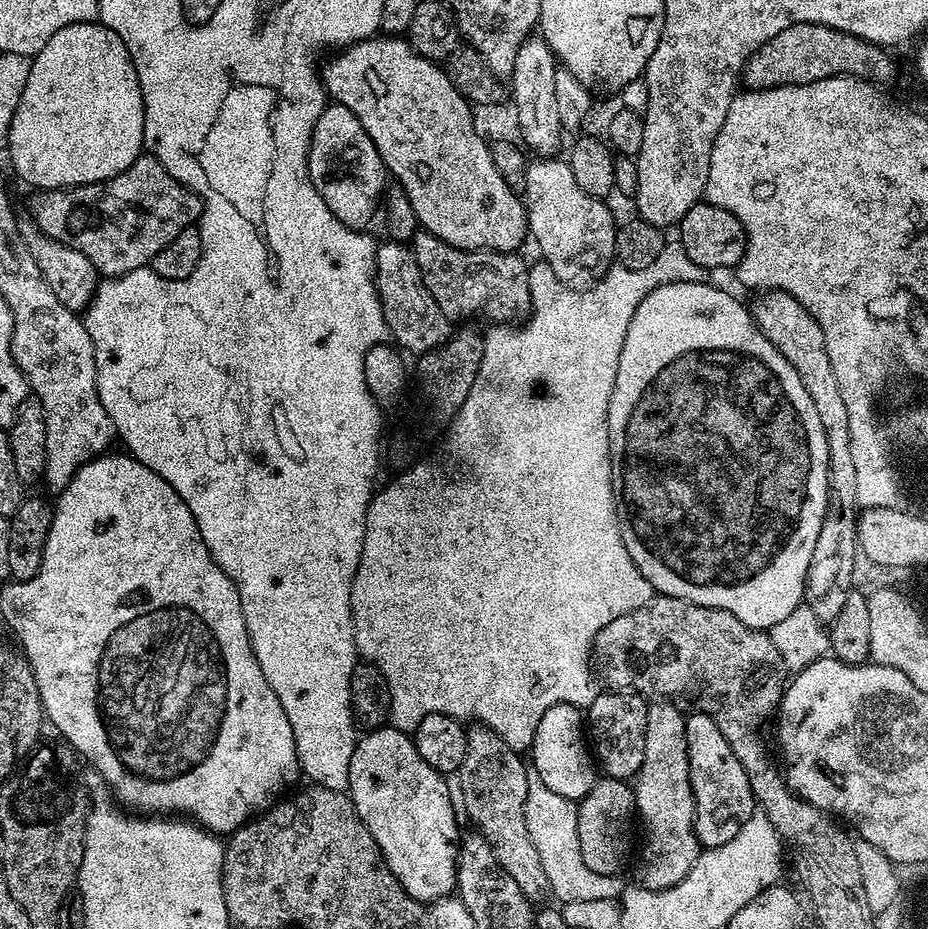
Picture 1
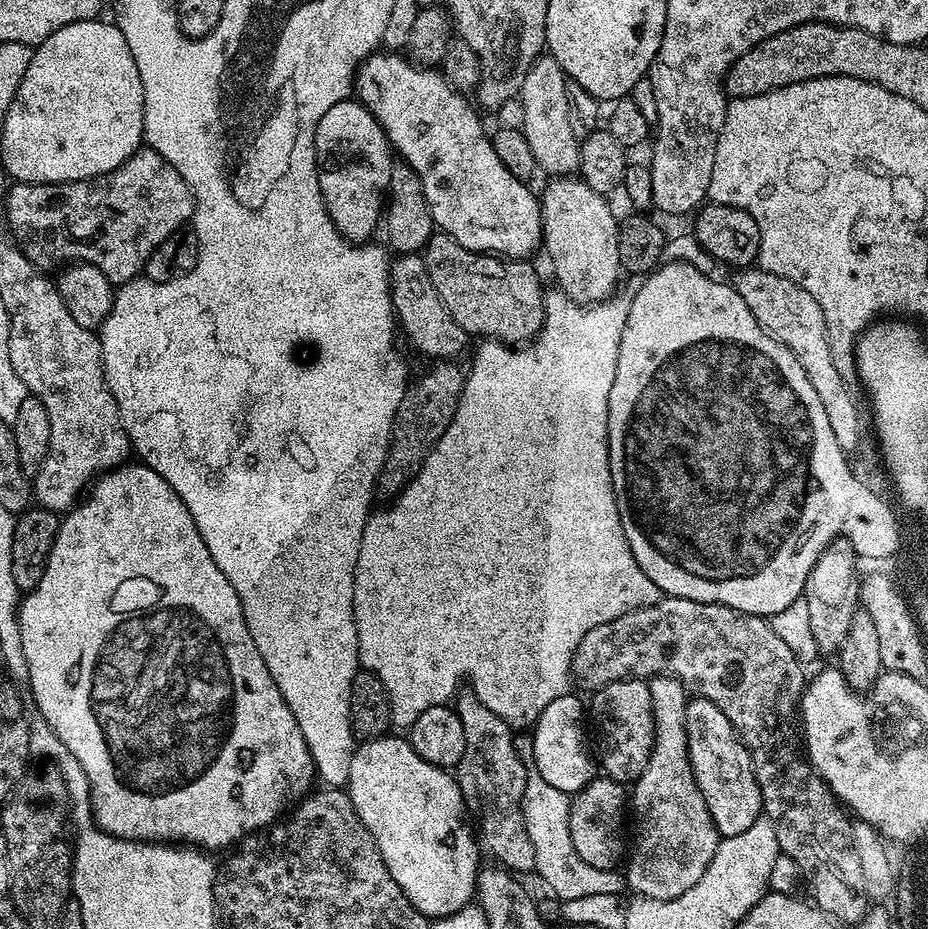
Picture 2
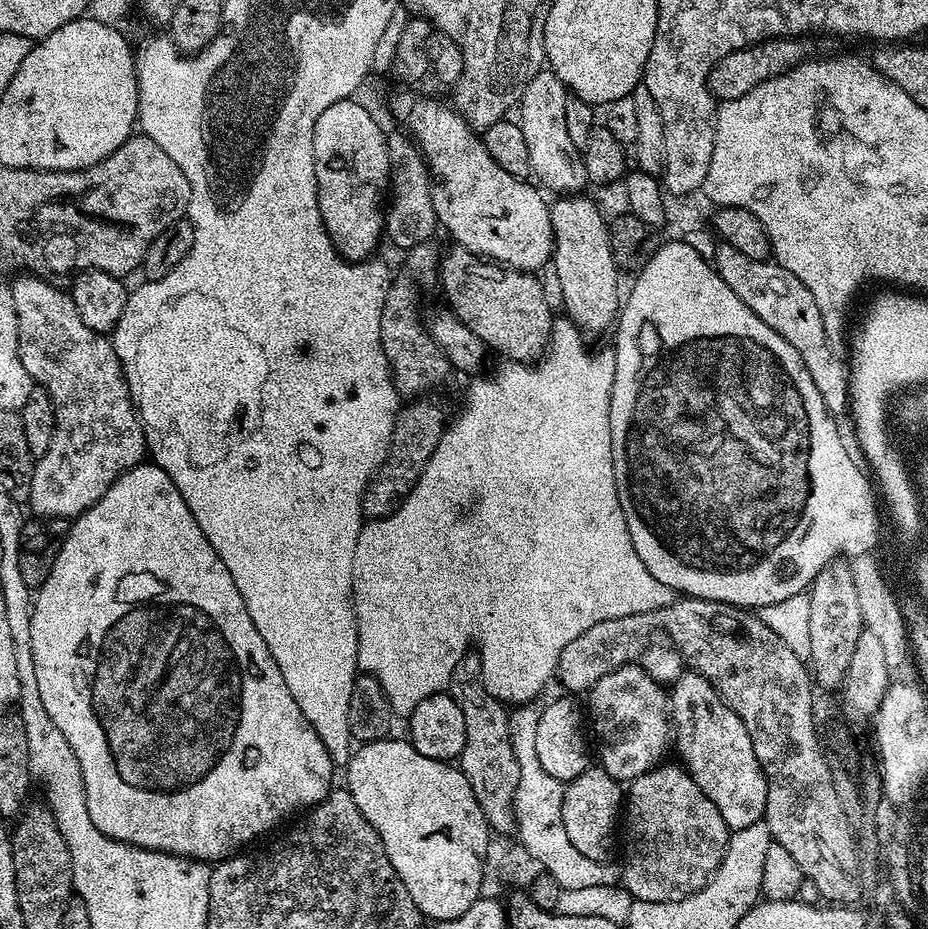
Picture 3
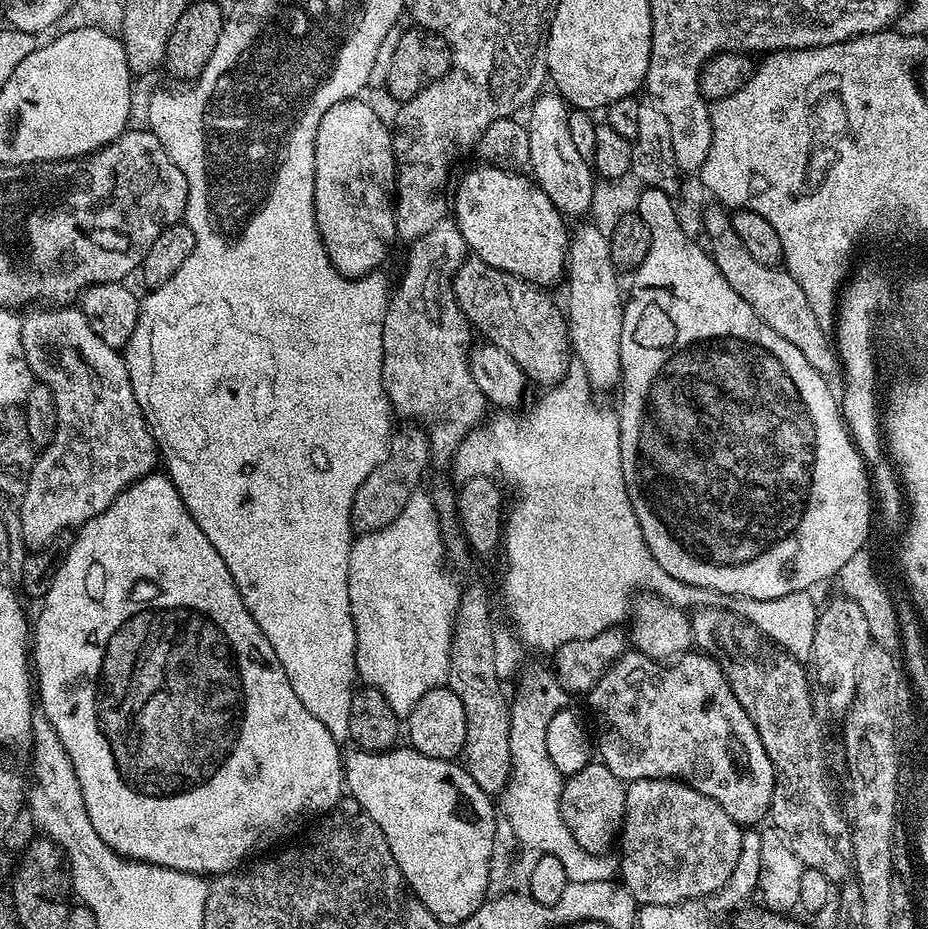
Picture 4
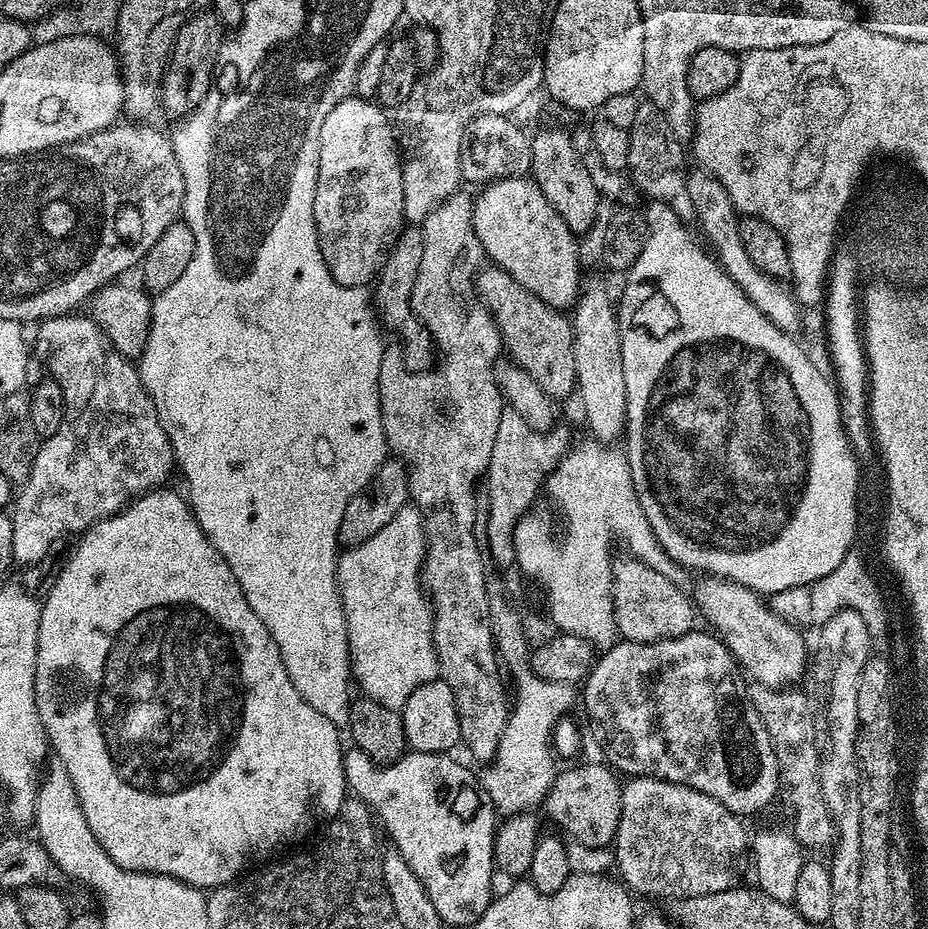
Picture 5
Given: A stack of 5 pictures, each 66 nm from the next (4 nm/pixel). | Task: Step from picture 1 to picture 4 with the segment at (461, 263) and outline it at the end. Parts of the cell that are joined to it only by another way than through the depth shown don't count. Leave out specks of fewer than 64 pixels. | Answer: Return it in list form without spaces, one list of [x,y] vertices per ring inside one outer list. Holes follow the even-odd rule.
[[[475,258],[465,259],[452,281],[456,301],[489,344],[498,346],[514,358],[525,377],[536,384],[551,386],[560,383],[570,367],[568,321],[565,313],[547,296],[539,284],[518,278],[506,270],[498,270]]]

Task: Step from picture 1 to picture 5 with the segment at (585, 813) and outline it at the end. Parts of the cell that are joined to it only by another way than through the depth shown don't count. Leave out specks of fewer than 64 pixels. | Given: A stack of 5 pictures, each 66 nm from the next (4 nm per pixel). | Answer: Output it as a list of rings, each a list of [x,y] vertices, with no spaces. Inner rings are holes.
[[[607,763],[580,764],[577,768],[568,768],[557,775],[556,781],[548,791],[548,796],[542,805],[545,812],[564,832],[569,832],[571,839],[582,846],[609,847],[615,841],[619,830],[619,819],[622,818],[623,787],[619,775]]]

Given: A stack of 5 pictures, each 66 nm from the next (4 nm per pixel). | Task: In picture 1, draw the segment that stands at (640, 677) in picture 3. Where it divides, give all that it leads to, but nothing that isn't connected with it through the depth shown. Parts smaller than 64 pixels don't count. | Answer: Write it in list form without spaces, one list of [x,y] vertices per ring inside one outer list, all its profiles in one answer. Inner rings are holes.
[[[604,690],[586,709],[586,728],[595,759],[605,777],[631,781],[643,762],[643,734],[649,701],[639,692]],[[693,711],[685,722],[686,746],[689,750],[689,780],[696,803],[695,832],[701,845],[711,850],[730,842],[738,830],[757,811],[756,796],[752,793],[750,778],[742,770],[742,762],[734,758],[730,742],[722,738],[722,730],[712,716]]]

